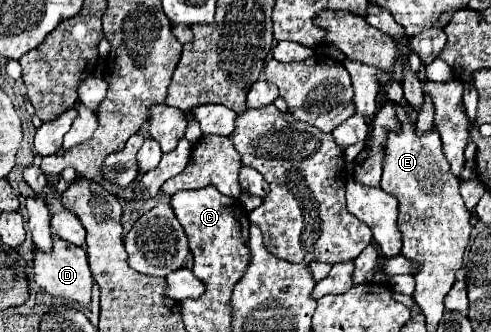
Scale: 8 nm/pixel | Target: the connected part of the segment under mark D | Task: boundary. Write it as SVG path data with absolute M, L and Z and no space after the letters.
M54 235L54 251L52 255L44 255L36 251L34 255L34 281L42 287L50 297L62 299L70 307L88 307L92 301L94 275L88 267L88 255L82 247L74 247Z

